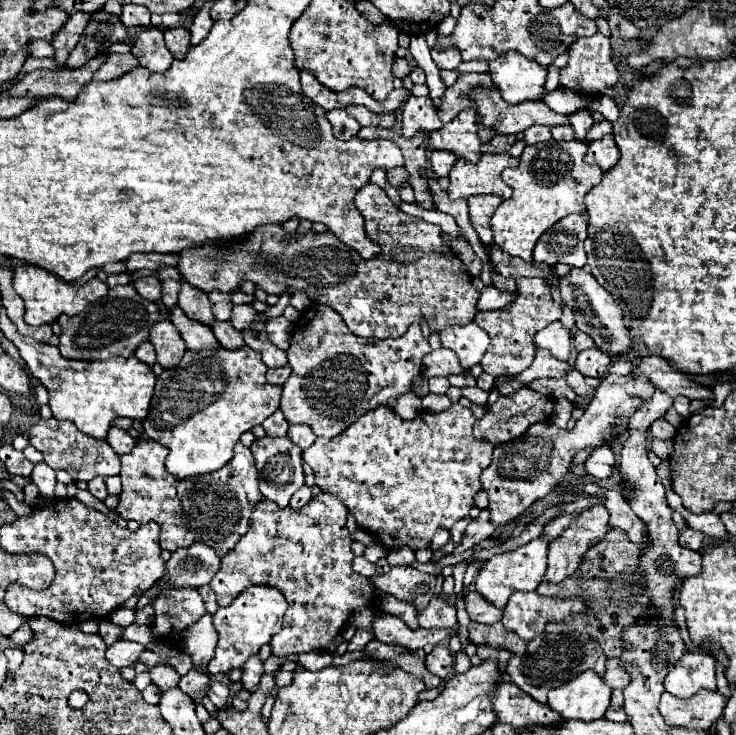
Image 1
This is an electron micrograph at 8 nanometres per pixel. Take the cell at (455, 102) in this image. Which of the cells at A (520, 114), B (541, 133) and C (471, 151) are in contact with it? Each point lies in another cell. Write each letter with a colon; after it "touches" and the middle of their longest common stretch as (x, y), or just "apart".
A: touches (474, 88)
B: apart
C: touches (458, 114)

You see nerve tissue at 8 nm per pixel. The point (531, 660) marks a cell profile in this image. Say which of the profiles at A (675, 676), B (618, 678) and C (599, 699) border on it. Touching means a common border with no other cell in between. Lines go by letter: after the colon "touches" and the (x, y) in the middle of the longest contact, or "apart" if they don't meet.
A: apart
B: touches (605, 667)
C: touches (572, 678)

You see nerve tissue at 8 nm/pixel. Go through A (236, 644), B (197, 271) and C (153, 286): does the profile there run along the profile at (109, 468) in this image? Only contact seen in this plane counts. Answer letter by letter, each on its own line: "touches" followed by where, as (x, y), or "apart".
A: apart
B: apart
C: apart

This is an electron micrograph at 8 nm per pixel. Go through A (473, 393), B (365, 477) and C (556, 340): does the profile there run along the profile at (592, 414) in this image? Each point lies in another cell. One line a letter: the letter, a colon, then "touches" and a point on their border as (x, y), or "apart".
A: apart
B: touches (486, 467)
C: apart

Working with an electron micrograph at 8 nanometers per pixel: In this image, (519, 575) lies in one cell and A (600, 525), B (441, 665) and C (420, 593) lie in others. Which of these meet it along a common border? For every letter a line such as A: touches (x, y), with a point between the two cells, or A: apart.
A: touches (546, 562)
B: apart
C: apart

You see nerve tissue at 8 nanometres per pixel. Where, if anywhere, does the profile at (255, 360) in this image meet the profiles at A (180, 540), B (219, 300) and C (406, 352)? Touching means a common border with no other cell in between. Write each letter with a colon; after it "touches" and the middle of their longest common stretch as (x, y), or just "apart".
A: touches (191, 475)
B: apart
C: touches (280, 397)

